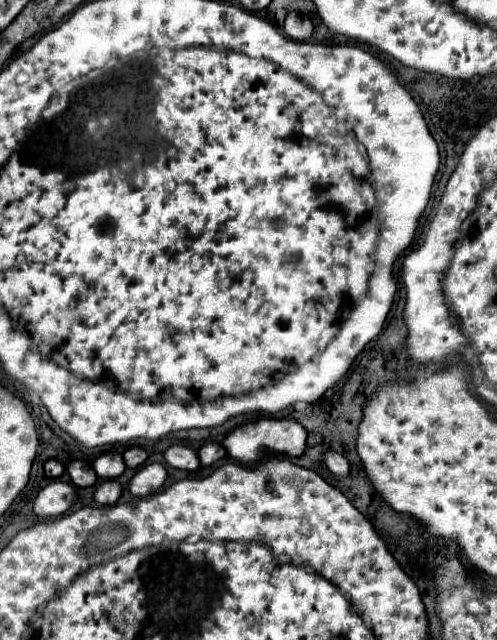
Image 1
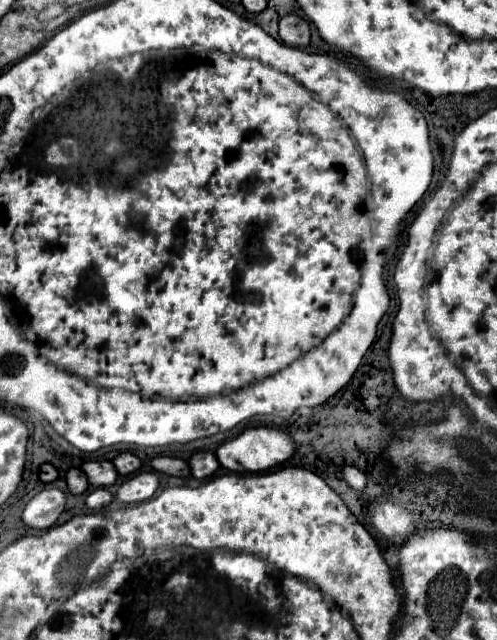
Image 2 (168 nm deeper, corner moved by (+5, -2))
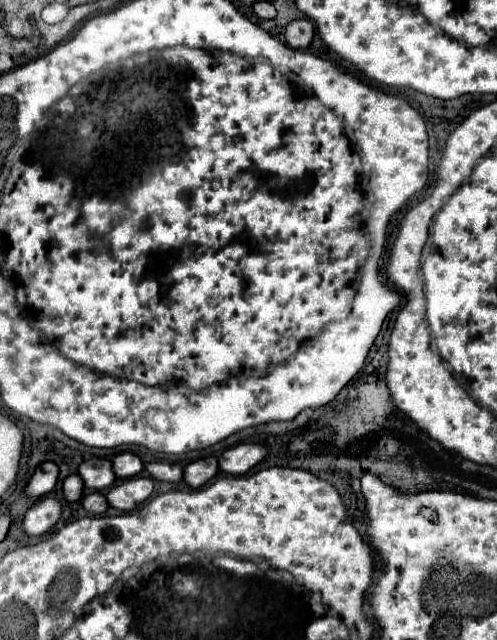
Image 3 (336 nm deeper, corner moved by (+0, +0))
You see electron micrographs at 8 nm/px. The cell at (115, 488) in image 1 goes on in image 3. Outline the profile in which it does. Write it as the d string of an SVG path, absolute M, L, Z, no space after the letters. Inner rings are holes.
M90 492L82 498L82 506L86 512L90 514L104 514L108 510L108 502L104 498L104 494L100 492Z

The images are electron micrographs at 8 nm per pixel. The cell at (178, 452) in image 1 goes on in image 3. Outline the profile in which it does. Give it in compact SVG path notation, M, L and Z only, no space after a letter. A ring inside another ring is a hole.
M150 462L150 464L146 464L146 470L154 480L162 480L162 482L180 482L182 480L182 468L178 464Z

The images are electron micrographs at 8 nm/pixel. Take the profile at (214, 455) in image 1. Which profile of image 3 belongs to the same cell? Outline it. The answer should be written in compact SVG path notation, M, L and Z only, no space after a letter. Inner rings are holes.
M214 456L190 462L184 468L184 482L190 488L200 488L204 486L208 480L212 480L218 474L218 460Z

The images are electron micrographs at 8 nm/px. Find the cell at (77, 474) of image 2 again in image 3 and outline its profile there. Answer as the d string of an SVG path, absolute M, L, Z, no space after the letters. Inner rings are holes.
M70 474L64 480L64 498L66 502L78 502L84 496L84 482L78 474Z

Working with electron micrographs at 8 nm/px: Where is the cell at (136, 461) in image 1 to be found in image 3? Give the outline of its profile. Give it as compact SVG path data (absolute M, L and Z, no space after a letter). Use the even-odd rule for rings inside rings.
M122 452L122 454L118 454L118 456L112 460L112 468L114 468L116 478L126 480L126 478L138 476L138 474L142 472L144 464L142 464L142 460L140 460L136 454L132 454L132 452Z

